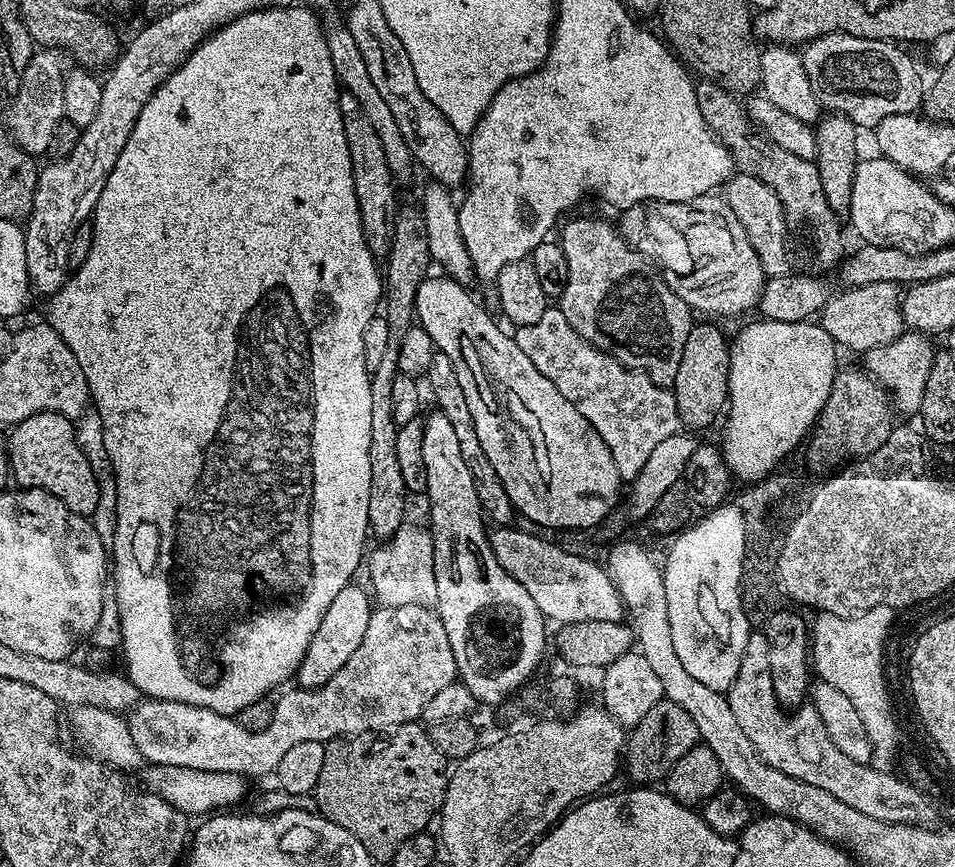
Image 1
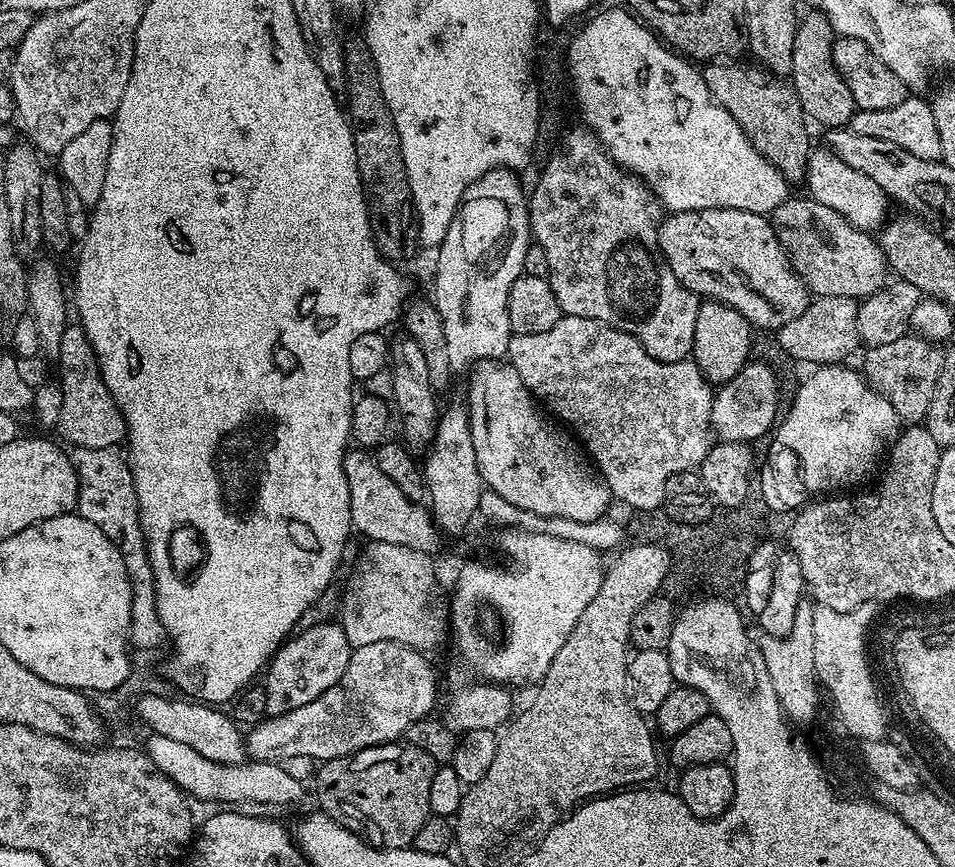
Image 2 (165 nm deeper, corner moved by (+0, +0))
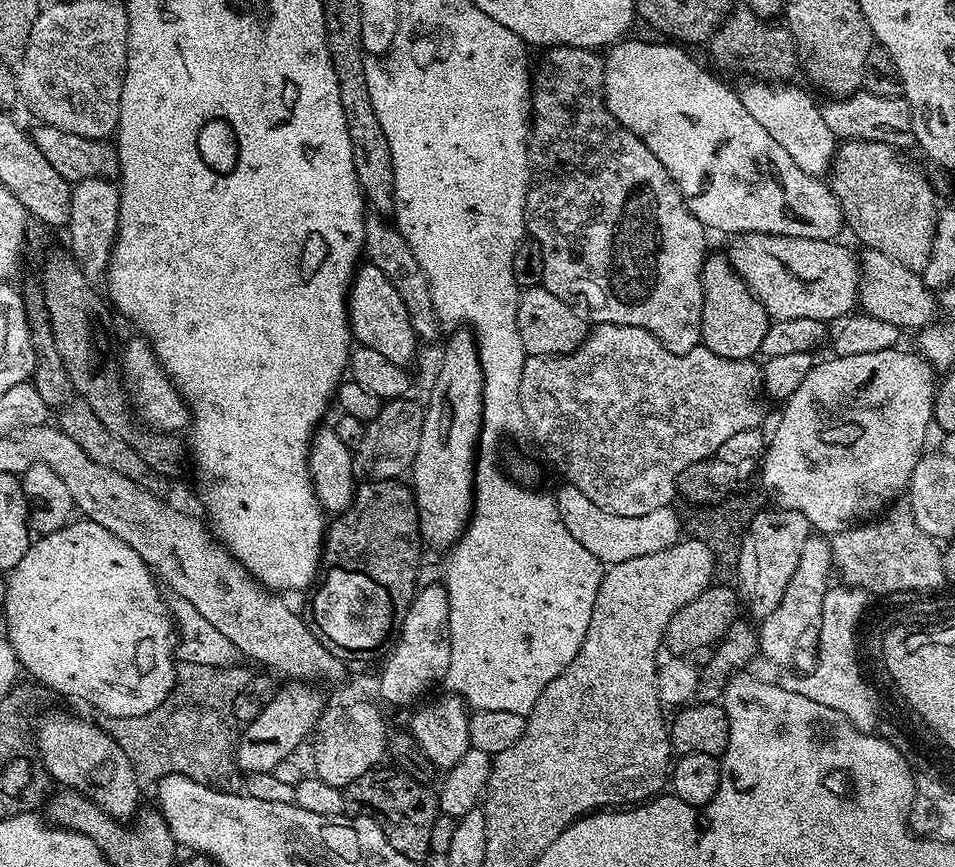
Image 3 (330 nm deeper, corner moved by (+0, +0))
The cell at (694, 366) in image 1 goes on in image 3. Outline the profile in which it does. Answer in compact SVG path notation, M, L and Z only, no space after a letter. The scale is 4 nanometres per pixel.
M709 255L700 271L702 278L702 326L700 339L703 347L714 354L731 360L752 360L760 352L762 338L770 323L768 311L762 302L746 286L746 282L734 270L727 255Z

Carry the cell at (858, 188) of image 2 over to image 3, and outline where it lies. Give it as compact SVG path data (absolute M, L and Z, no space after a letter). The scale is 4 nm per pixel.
M752 78L738 88L738 95L742 106L750 110L754 122L794 158L794 166L802 170L807 176L823 177L831 169L832 157L836 155L838 138L826 126L820 113L821 107L815 104L800 88L791 88L788 82L768 83L759 78Z

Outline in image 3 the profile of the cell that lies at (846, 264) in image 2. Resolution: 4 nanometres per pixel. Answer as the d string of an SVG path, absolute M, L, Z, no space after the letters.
M873 248L867 249L863 254L865 256L859 257L860 299L858 301L863 315L882 318L882 322L890 322L901 330L926 328L937 319L937 293L924 285L924 277L919 271L902 266L902 262L894 262L894 258Z

